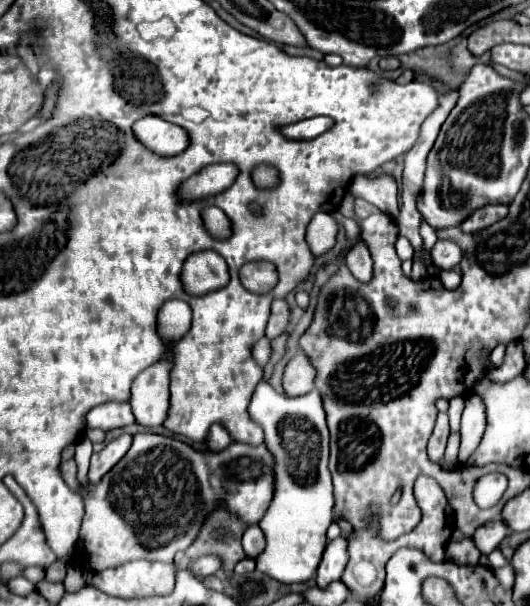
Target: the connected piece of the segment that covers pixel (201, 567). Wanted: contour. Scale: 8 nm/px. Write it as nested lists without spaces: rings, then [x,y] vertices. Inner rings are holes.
[[[203,556],[199,560],[195,560],[191,566],[189,566],[189,572],[195,576],[195,578],[205,578],[209,574],[213,574],[217,568],[221,566],[221,560],[217,556]]]

